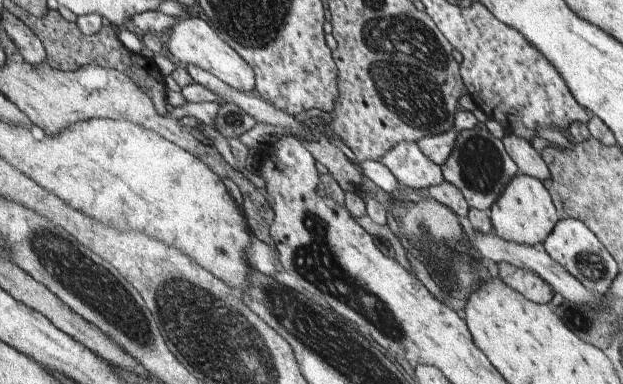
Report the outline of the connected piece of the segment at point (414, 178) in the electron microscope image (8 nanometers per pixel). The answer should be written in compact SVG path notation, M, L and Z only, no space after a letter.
M401 142L383 157L385 164L400 187L429 188L443 184L442 168L431 162L416 142Z

